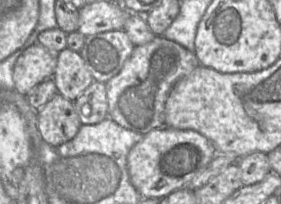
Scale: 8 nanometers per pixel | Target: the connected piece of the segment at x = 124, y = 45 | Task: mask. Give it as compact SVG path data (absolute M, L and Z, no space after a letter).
M121 30L86 36L80 51L95 81L106 83L119 73L135 45Z

